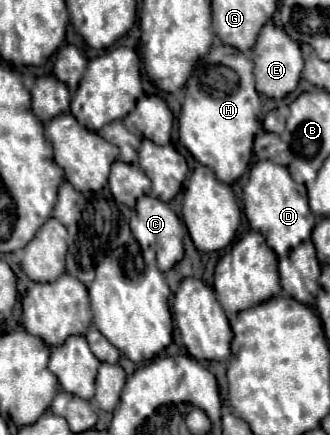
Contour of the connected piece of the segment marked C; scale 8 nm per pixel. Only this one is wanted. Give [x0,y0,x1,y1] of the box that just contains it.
[130,196,183,272]

